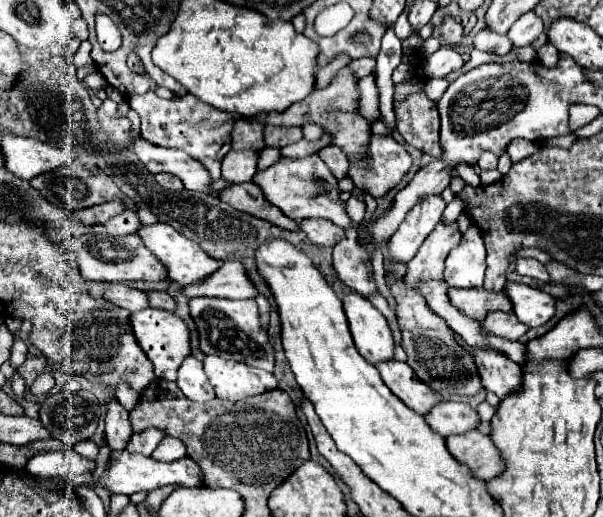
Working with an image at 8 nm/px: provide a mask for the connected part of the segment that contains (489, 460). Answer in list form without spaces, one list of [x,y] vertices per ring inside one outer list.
[[[478,430],[450,436],[446,438],[446,446],[458,462],[466,464],[474,472],[476,478],[492,480],[506,470],[506,462],[502,460],[502,454],[494,446],[492,438]]]

